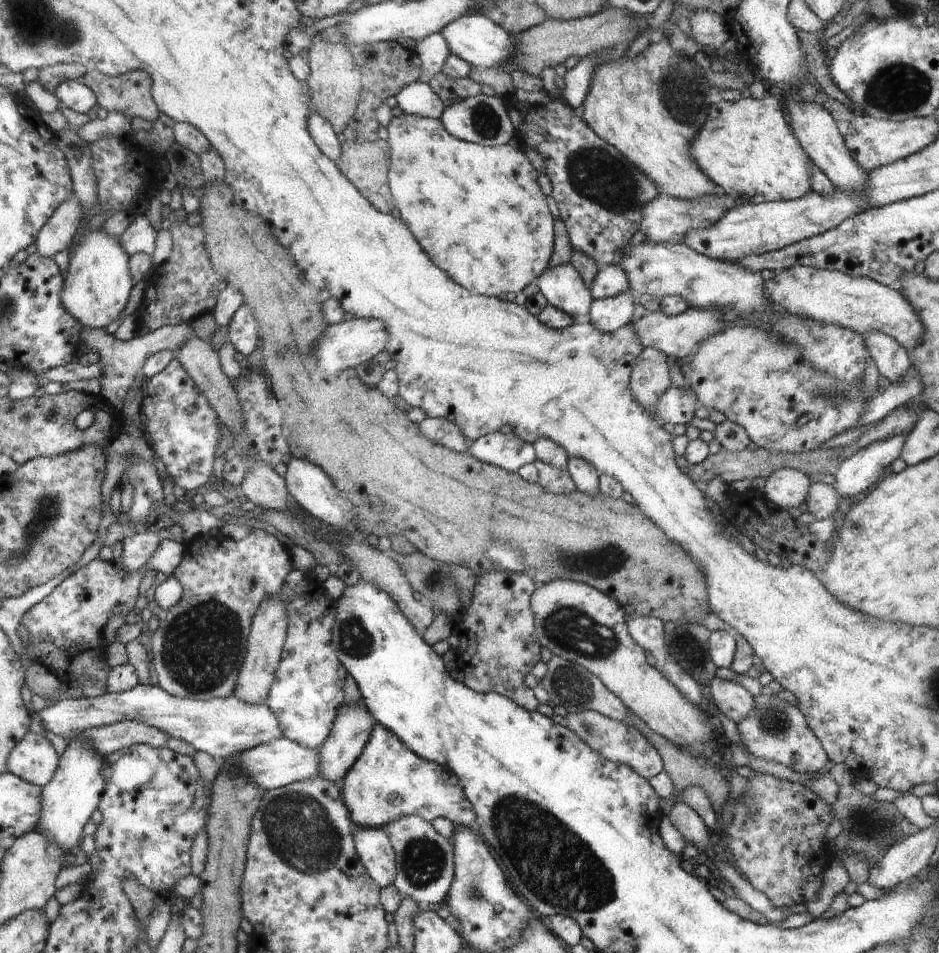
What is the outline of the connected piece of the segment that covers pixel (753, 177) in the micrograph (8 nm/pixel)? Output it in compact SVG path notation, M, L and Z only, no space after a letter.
M769 94L762 100L750 96L738 102L717 99L707 123L691 145L699 168L737 204L794 201L813 191L811 179L816 167L790 128L780 100L778 95Z

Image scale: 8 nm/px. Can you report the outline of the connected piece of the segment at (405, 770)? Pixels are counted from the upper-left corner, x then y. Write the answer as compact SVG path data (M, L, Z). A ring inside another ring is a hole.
M377 722L373 724L368 743L350 771L343 777L343 800L350 810L351 820L362 827L382 828L386 824L407 815L417 815L427 822L446 818L453 824L472 827L476 824L475 812L463 792L461 780L448 765L440 765L420 757L390 729Z

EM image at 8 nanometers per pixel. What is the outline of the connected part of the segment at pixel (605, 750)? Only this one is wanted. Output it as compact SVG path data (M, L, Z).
M590 710L580 713L569 711L565 718L568 719L567 728L571 729L579 740L586 742L593 752L599 753L608 761L634 769L639 776L644 776L645 780L651 780L663 770L663 760L658 750L635 727L629 727L626 723Z

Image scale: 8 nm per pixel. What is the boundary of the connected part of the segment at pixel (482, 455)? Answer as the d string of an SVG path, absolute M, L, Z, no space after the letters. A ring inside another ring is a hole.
M500 431L470 442L467 454L510 473L517 473L522 466L537 460L532 445L520 441L513 433L504 435Z

